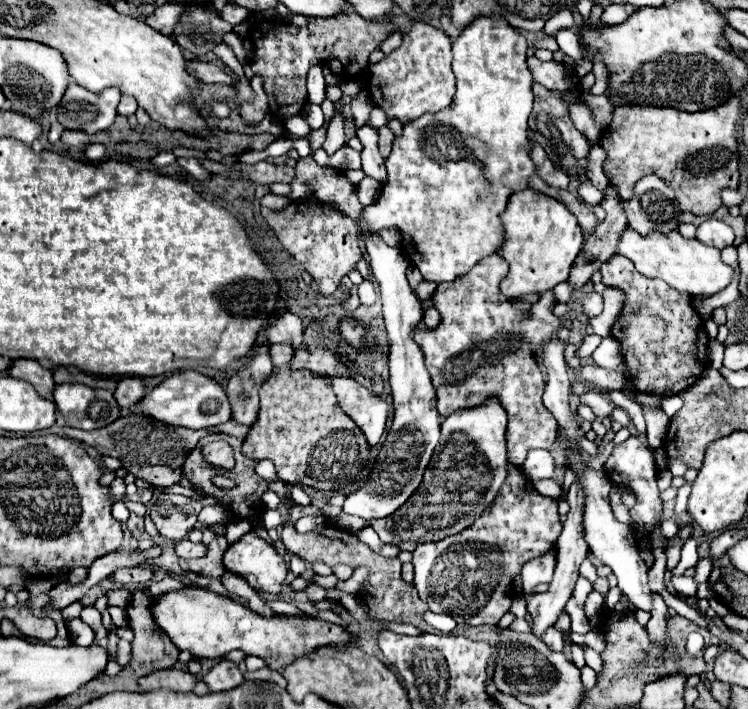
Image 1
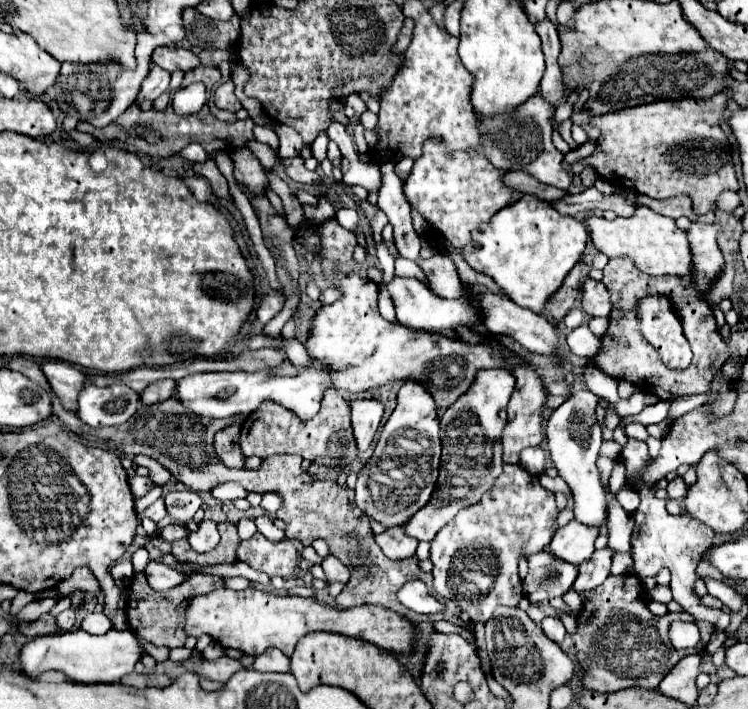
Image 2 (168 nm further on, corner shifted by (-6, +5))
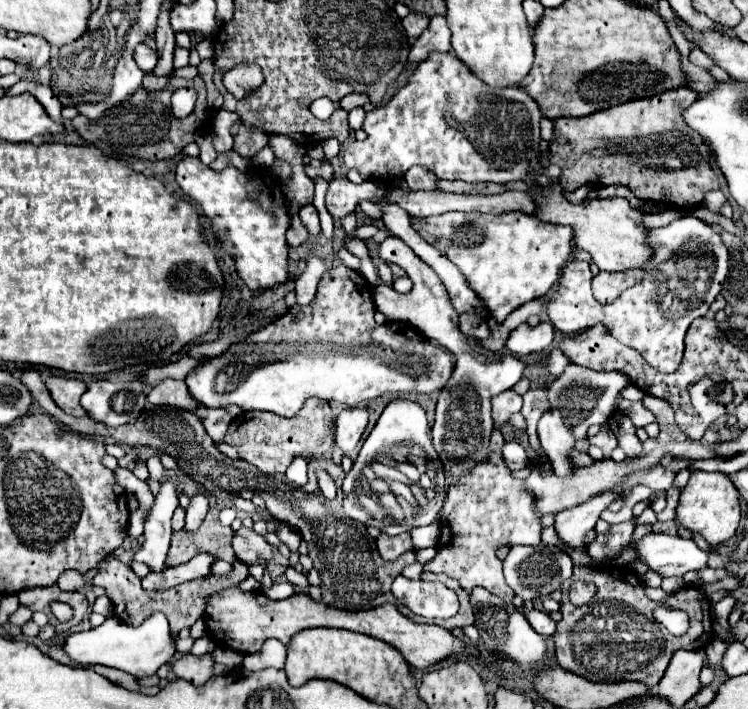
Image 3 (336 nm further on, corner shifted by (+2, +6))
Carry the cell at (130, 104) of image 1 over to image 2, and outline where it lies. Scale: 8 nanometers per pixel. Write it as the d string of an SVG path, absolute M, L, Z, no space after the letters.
M154 67L150 77L146 77L146 81L142 83L142 89L138 93L138 101L144 101L144 99L154 101L158 95L162 95L168 89L168 83L170 83L170 73L160 67Z

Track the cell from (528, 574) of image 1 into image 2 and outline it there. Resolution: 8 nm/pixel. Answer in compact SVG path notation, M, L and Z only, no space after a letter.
M572 519L566 527L560 527L554 533L548 551L558 559L566 559L566 563L580 565L582 561L590 559L590 555L594 553L596 537L598 537L596 527L586 527L576 519Z

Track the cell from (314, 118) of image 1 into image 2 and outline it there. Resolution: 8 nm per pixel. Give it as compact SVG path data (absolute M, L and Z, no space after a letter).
M321 131L316 138L316 140L312 143L312 153L313 157L317 159L319 163L321 163L327 156L327 146L329 142L329 137L326 131Z

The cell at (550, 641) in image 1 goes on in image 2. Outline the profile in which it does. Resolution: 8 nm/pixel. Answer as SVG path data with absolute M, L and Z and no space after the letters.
M544 617L540 627L546 633L546 637L552 639L554 643L562 643L564 637L566 637L566 629L564 629L564 625L562 625L562 621L558 617Z

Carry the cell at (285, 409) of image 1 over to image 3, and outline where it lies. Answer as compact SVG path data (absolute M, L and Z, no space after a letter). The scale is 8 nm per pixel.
M308 398L304 402L304 410L300 410L294 418L282 418L270 412L244 412L240 418L234 418L224 442L238 450L238 456L266 474L286 472L290 462L296 456L306 460L324 456L330 446L334 444L334 422L332 422L332 408L326 400Z

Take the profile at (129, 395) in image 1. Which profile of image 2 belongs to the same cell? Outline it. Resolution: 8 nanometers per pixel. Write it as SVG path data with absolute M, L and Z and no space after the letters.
M162 379L156 383L150 383L142 393L140 393L140 403L142 405L154 405L158 401L166 401L174 395L176 383L172 379Z

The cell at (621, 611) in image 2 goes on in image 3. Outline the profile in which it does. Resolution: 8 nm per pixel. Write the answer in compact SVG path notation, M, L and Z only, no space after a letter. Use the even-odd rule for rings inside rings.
M602 566L588 572L590 582L598 586L598 594L590 604L576 608L568 600L568 588L566 592L562 592L562 620L558 622L554 634L556 660L562 668L592 682L638 680L648 690L652 690L660 682L676 650L702 650L712 640L714 628L710 616L710 602L706 600L706 594L700 590L700 586L686 584L676 594L670 594L666 598L670 606L682 608L692 616L688 632L682 636L672 636L652 616L654 600L648 600L644 596L644 586L634 572L618 570L614 566ZM620 630L626 632L626 636L632 638L632 642L620 642Z

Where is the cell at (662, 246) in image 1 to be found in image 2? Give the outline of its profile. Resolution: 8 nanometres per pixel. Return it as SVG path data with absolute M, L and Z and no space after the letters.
M638 207L632 217L616 217L608 221L604 217L588 217L586 219L592 243L608 257L628 255L636 261L640 271L648 275L692 275L692 251L686 239L686 233L676 227L674 219L654 213L648 207Z

